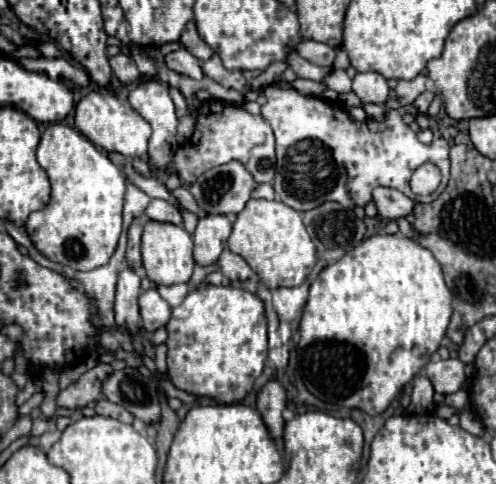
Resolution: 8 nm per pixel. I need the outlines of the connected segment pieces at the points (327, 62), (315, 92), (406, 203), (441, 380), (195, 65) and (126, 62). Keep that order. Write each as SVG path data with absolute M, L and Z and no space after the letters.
M302 40L298 46L296 46L296 52L314 62L314 64L320 64L320 66L332 66L334 62L334 48L326 46L326 44L320 44L320 42L310 42L310 40Z
M296 78L294 82L290 82L290 86L294 90L298 90L300 94L308 94L308 96L320 96L322 90L326 88L324 82L312 82L312 80L304 80L304 78Z
M382 186L374 190L374 202L378 206L378 214L382 218L388 218L388 220L406 218L408 214L414 212L414 206L416 206L402 192L398 192L394 188L382 188Z
M458 358L430 362L426 366L426 374L432 380L434 390L440 394L452 394L452 392L460 390L466 380L464 364Z
M184 46L176 52L170 52L164 56L166 60L166 66L178 74L184 74L184 76L190 76L194 80L202 80L204 78L204 72L202 72L202 66L200 66L200 60L196 60Z
M116 54L110 58L110 66L112 66L112 74L122 82L122 84L132 84L136 80L140 80L140 70L136 68L134 60L128 54Z

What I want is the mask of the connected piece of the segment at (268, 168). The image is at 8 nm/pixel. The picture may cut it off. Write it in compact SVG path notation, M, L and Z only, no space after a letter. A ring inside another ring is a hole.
M208 100L198 108L198 122L190 142L174 154L174 168L182 182L194 182L208 168L238 160L258 184L264 184L274 180L274 158L274 134L262 116L252 116L240 106L224 104L220 100Z

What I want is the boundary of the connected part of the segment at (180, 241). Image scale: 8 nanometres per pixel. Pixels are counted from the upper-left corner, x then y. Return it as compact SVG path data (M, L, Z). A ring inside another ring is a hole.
M148 220L144 224L144 234L142 234L142 266L148 278L158 286L186 284L196 266L192 258L192 246L194 246L192 236L182 226L156 224L154 220Z

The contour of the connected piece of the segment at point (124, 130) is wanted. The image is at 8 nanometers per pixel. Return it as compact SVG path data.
M94 90L86 94L78 104L76 104L76 126L78 130L96 146L108 150L108 152L118 152L128 158L142 158L148 160L148 140L150 140L150 124L130 106L118 100L112 92L106 90Z

